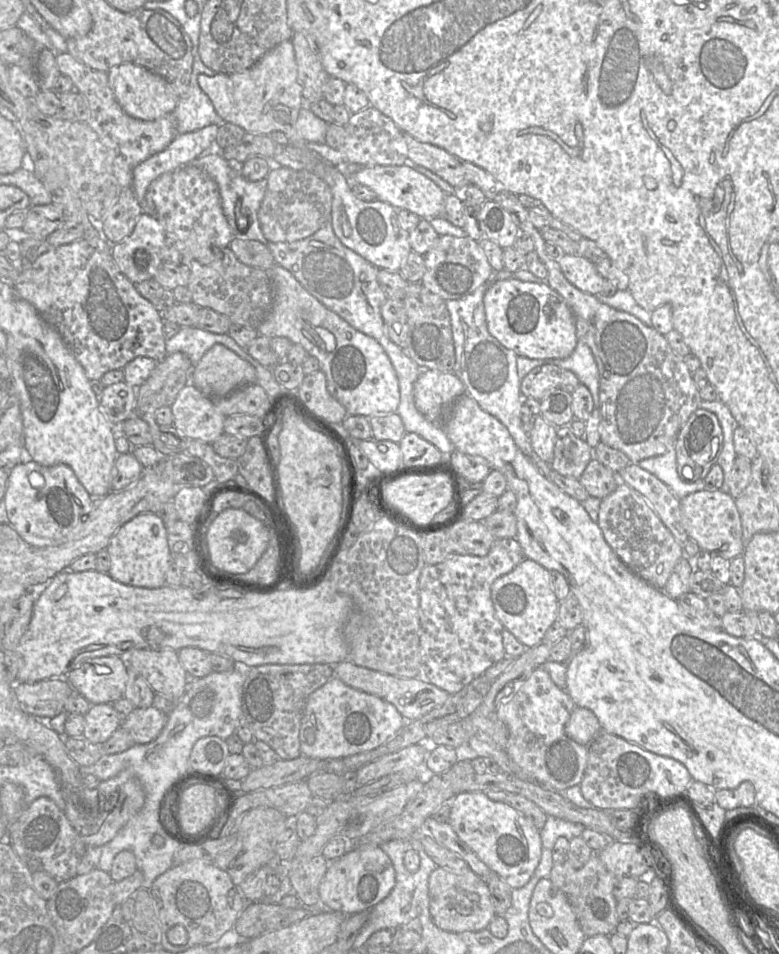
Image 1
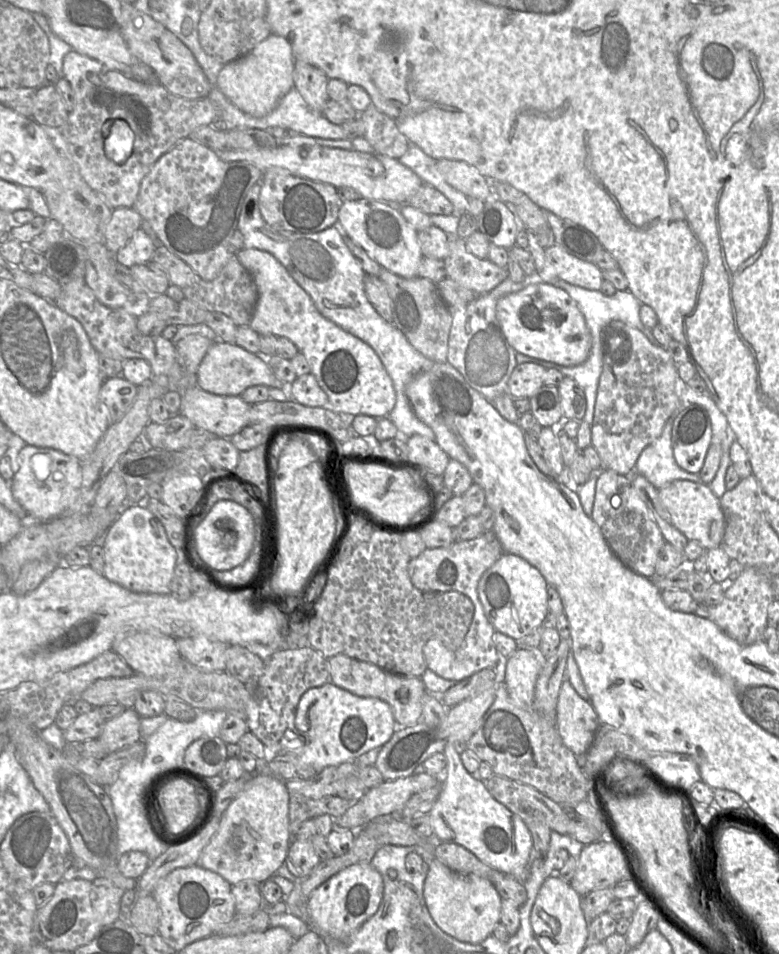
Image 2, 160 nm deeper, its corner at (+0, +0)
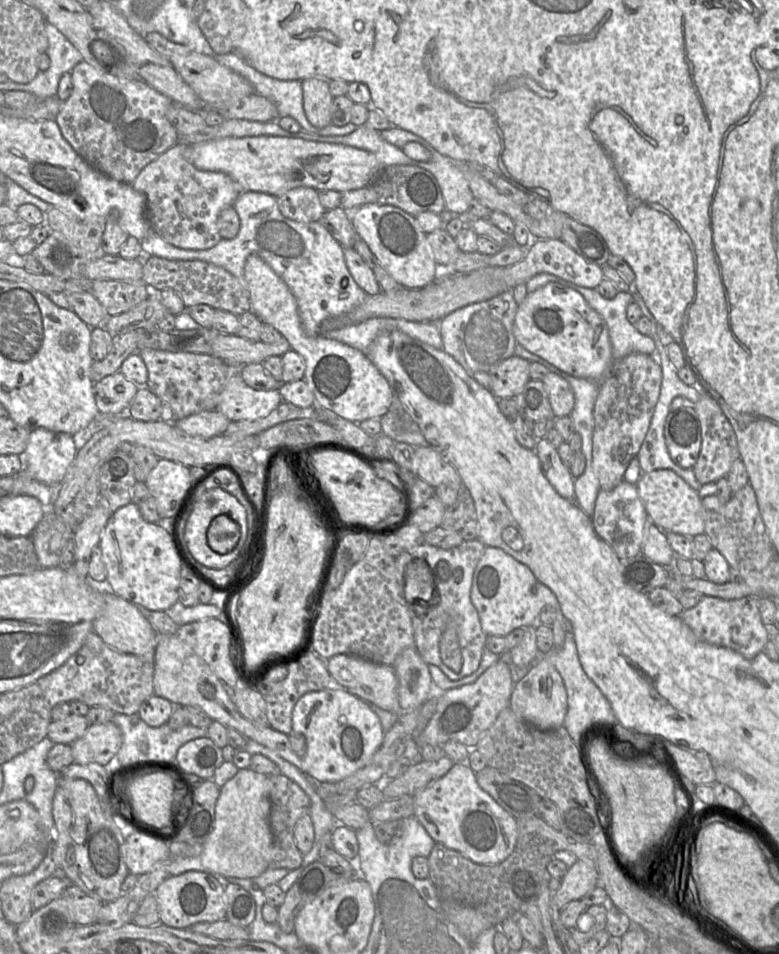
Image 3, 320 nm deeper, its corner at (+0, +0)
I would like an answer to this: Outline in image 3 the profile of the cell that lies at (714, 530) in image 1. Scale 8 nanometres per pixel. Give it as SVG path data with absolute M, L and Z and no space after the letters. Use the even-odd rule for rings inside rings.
M658 469L642 473L636 483L639 497L648 514L649 521L664 532L689 537L704 533L701 498L685 480L670 469Z

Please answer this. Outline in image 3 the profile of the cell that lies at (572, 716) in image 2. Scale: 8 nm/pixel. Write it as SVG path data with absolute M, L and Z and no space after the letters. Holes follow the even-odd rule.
M486 546L474 570L470 599L477 610L483 632L487 636L507 636L520 627L531 626L538 621L545 605L555 610L555 620L551 626L554 648L561 649L566 632L563 628L564 615L554 593L539 582L525 564L517 561L500 548Z

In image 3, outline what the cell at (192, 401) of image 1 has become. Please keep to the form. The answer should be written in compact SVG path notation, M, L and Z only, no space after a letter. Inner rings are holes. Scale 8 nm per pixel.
M235 372L227 378L215 410L230 422L254 421L267 417L282 401L279 390L254 390Z

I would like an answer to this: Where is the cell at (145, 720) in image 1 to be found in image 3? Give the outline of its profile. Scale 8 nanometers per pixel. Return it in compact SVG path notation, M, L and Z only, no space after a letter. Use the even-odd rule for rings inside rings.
M113 722L90 725L86 732L71 744L74 763L111 768L123 743L120 728Z

